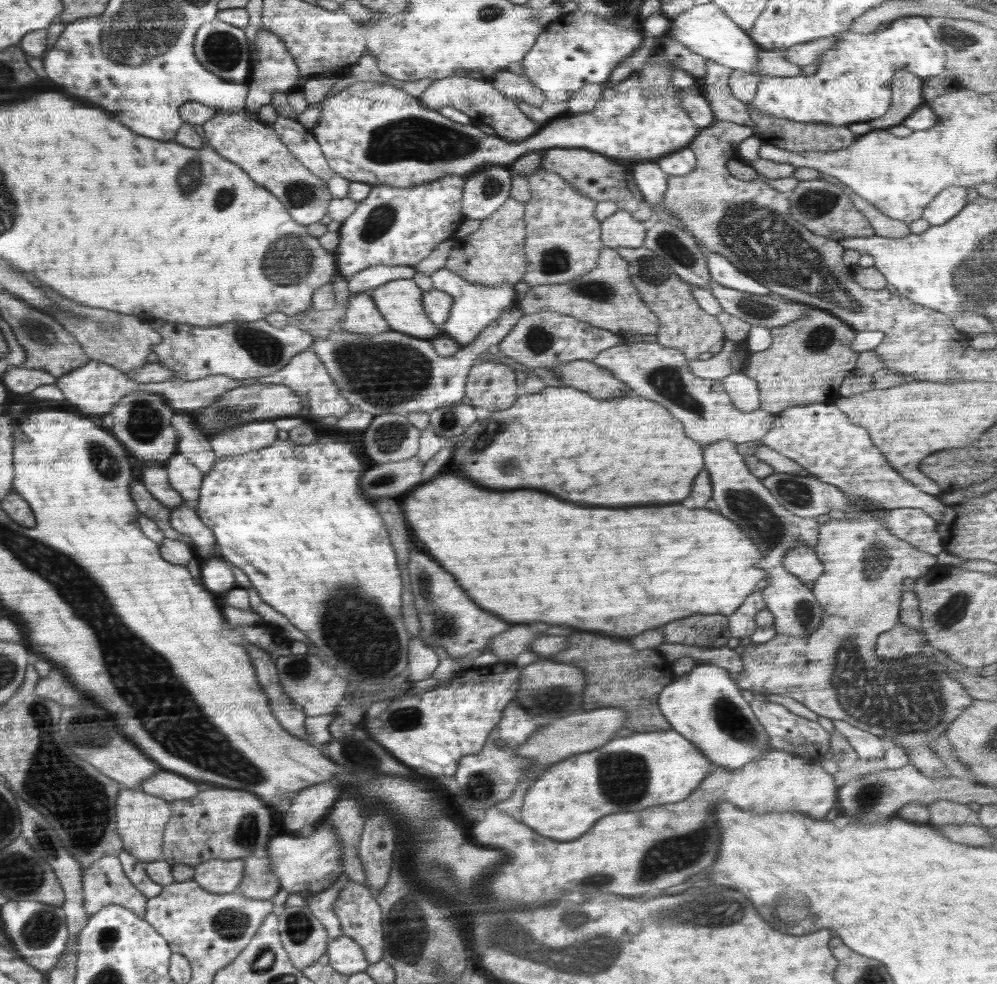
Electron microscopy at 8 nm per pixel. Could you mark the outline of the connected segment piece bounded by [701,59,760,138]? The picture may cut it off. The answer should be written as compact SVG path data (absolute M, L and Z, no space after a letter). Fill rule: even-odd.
M706 59L706 76L701 80L701 87L706 100L709 102L715 120L734 122L749 126L753 136L758 138L760 133L752 124L752 119L747 111L747 103L738 100L729 87L729 76L733 68Z

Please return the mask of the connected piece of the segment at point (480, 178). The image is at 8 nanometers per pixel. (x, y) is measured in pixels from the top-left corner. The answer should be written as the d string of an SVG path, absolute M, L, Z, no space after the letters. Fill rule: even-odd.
M502 165L482 167L466 177L462 195L465 220L484 220L496 212L511 191L512 172Z

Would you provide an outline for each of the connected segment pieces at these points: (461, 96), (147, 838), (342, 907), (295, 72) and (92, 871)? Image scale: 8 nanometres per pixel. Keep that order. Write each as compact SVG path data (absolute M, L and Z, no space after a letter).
M453 76L436 79L418 97L426 108L440 110L444 106L453 106L456 110L467 114L473 123L483 129L492 128L496 136L508 141L520 141L534 135L540 124L528 118L518 107L516 99L496 90L490 80L476 80L472 77Z
M123 788L119 792L115 813L118 816L118 834L123 839L123 850L147 863L162 858L164 828L173 814L164 799L140 789Z
M351 880L337 895L333 907L336 916L340 919L343 934L353 938L362 947L364 958L369 964L380 962L384 948L381 906L371 890L366 884Z
M259 26L256 35L256 50L260 61L252 63L252 71L250 72L250 84L248 84L248 94L245 100L245 108L252 112L258 112L264 104L271 104L272 94L282 92L289 94L299 89L297 82L301 77L299 68L296 66L292 55L284 46L283 40L271 33L264 26Z
M104 855L83 871L83 893L90 918L111 904L132 909L141 917L146 914L147 897L131 883L116 855Z

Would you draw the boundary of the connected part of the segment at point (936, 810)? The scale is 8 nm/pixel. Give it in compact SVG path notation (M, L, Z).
M948 799L934 800L927 805L930 811L930 825L980 825L977 812L972 811L968 804L957 803Z

